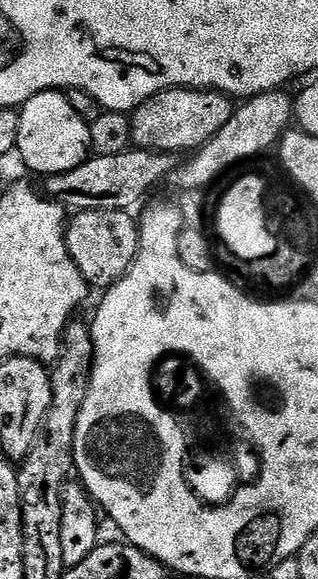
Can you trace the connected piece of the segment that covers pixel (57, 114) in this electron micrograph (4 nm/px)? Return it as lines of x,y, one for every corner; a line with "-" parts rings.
63,90
39,91
34,97
30,97
19,108
20,120
18,121
18,141
16,151
20,159
39,177
61,175
70,169
78,169
90,158
92,151
90,123
79,115
78,110
68,100

